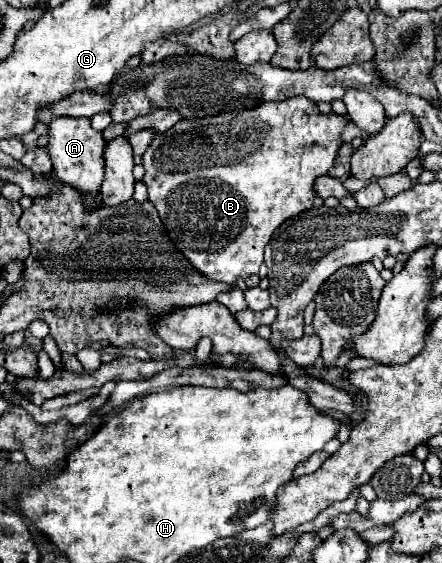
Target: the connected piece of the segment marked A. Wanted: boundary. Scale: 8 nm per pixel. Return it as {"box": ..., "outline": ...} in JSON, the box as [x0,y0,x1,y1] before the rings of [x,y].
{"box":[48,116,104,192],"outline":[[[58,116],[54,120],[50,120],[50,130],[48,130],[48,154],[50,154],[50,160],[52,160],[52,166],[54,166],[54,172],[58,172],[58,178],[64,182],[64,184],[70,184],[72,188],[80,190],[80,192],[98,192],[100,190],[100,184],[104,180],[104,138],[102,138],[102,132],[94,130],[90,126],[90,118],[76,118],[72,120],[70,116]]]}

